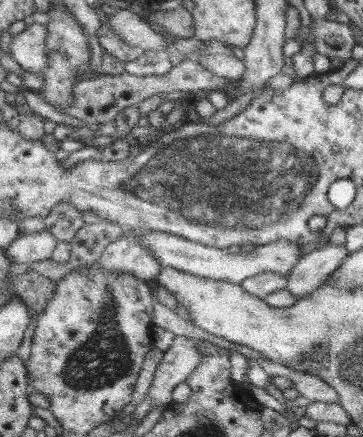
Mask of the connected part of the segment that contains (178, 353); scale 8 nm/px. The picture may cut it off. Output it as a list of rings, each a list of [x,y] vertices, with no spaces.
[[[175,336],[163,352],[146,394],[153,401],[152,408],[167,405],[170,402],[171,390],[189,378],[202,362],[202,355],[196,350],[195,341],[195,338]]]

